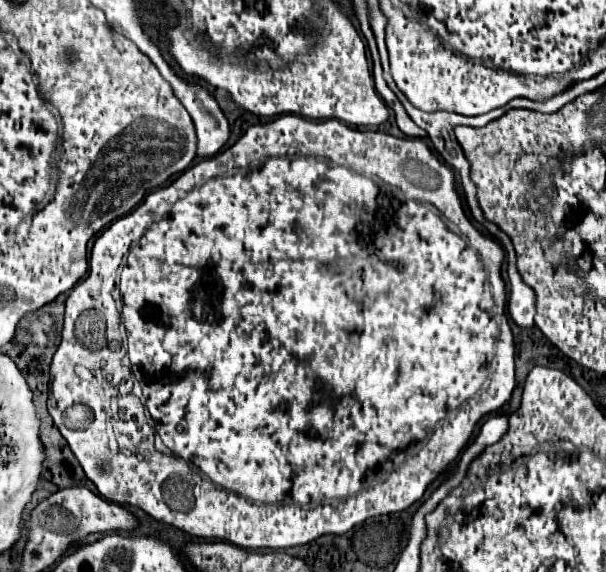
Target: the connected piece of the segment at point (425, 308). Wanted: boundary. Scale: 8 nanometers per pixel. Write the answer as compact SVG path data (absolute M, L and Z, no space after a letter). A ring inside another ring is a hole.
M280 116L268 124L250 126L232 148L200 160L168 186L150 192L140 206L118 218L96 238L88 274L72 288L66 300L62 342L50 364L52 386L48 412L84 468L84 474L96 484L100 496L122 506L136 506L154 520L176 526L190 536L218 538L246 550L256 550L290 548L308 544L324 534L346 534L352 526L368 518L406 510L420 500L428 484L450 468L478 420L510 400L514 390L514 340L506 318L496 326L496 308L504 314L506 306L504 280L500 278L502 258L500 244L480 234L466 218L454 188L452 168L430 152L420 138L394 138L380 130L356 130L336 120L314 122L300 116ZM432 174L440 178L436 186L432 186ZM484 266L488 268L492 288L488 286ZM120 303L122 314L118 310ZM127 336L132 374L136 374L142 386L146 408L156 422L156 432L172 454L162 454L154 448L154 434L146 422L142 402L132 394L130 368L124 368L120 362L126 354L122 344L126 344ZM98 392L104 394L104 404L98 400ZM78 404L88 406L92 412L66 412ZM412 444L418 446L418 452L400 460L398 452L404 452Z

